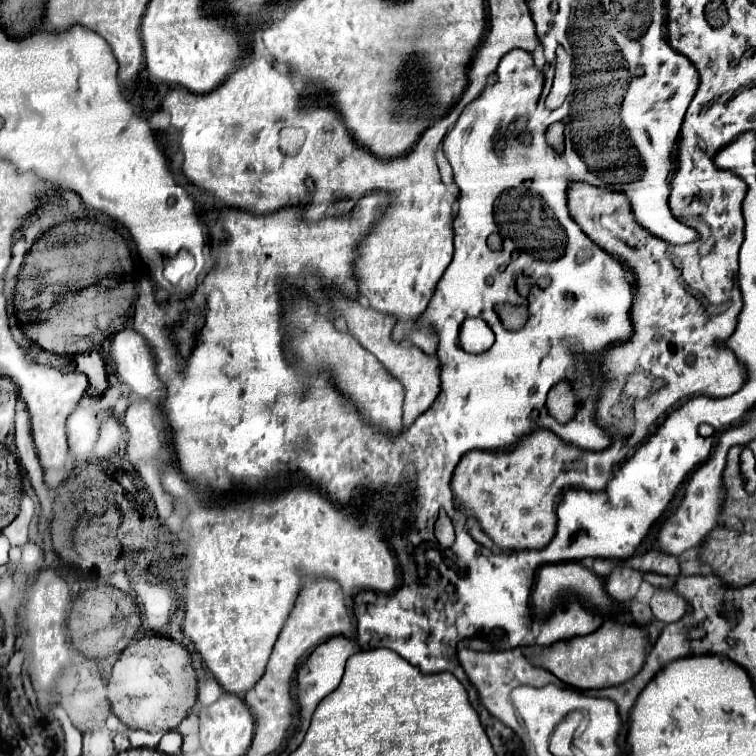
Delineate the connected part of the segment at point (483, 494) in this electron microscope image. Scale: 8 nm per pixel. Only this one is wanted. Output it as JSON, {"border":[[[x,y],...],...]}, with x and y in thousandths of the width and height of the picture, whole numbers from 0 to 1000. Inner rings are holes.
{"border":[[[728,567],[701,570],[677,594],[669,594],[669,597],[627,594],[611,604],[611,610],[606,612],[606,618],[601,623],[601,634],[598,634],[601,657],[608,671],[622,676],[635,689],[638,700],[648,708],[648,713],[661,726],[672,726],[672,729],[714,726],[714,724],[725,721],[725,716],[730,716],[730,710],[735,708],[735,668],[733,665],[738,663],[738,655],[743,652],[743,649],[717,644],[717,642],[741,642],[741,626],[751,626],[751,615],[757,615],[759,607],[767,610],[772,604],[772,599],[780,599],[780,597],[741,583],[741,578],[735,578],[735,573],[730,573]],[[698,642],[704,642],[704,647],[709,647],[709,642],[714,642],[714,649],[706,652],[704,657],[696,657]]]}

